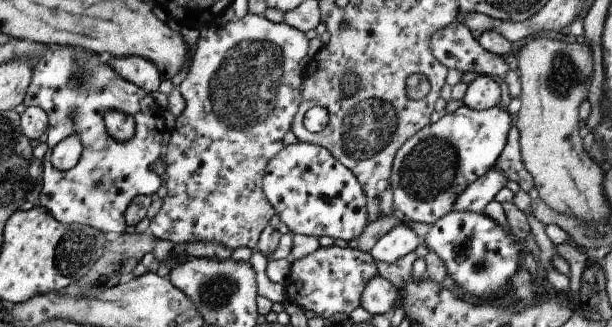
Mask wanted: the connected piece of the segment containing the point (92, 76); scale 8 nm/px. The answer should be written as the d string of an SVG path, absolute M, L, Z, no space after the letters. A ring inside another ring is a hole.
M48 46L44 55L32 67L32 79L28 85L23 99L24 106L38 106L46 113L47 124L47 149L48 153L43 158L41 166L41 188L38 194L39 205L44 207L58 223L67 226L88 226L102 231L124 232L126 227L124 211L134 197L154 197L156 190L161 189L162 183L153 166L160 157L160 140L166 131L164 126L164 109L158 106L150 96L150 92L122 79L108 63L98 59L97 54L82 51L78 47ZM106 111L121 112L134 119L134 137L126 143L114 141L108 133L102 117ZM76 133L81 143L81 152L76 165L69 170L58 170L48 162L50 150L68 135Z

